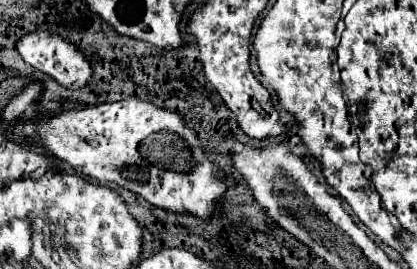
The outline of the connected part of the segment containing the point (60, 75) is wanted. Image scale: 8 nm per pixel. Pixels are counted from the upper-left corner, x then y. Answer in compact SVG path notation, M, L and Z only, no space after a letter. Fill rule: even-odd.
M38 31L38 33L30 33L26 37L22 37L18 43L16 43L16 49L18 53L22 55L22 59L32 65L34 69L40 69L42 73L54 77L60 85L64 87L70 87L70 89L80 89L84 87L88 81L90 81L90 75L92 75L92 69L90 69L90 63L86 61L86 57L72 45L68 43L66 39L62 39L60 35L52 35L52 33L44 33L44 31Z

